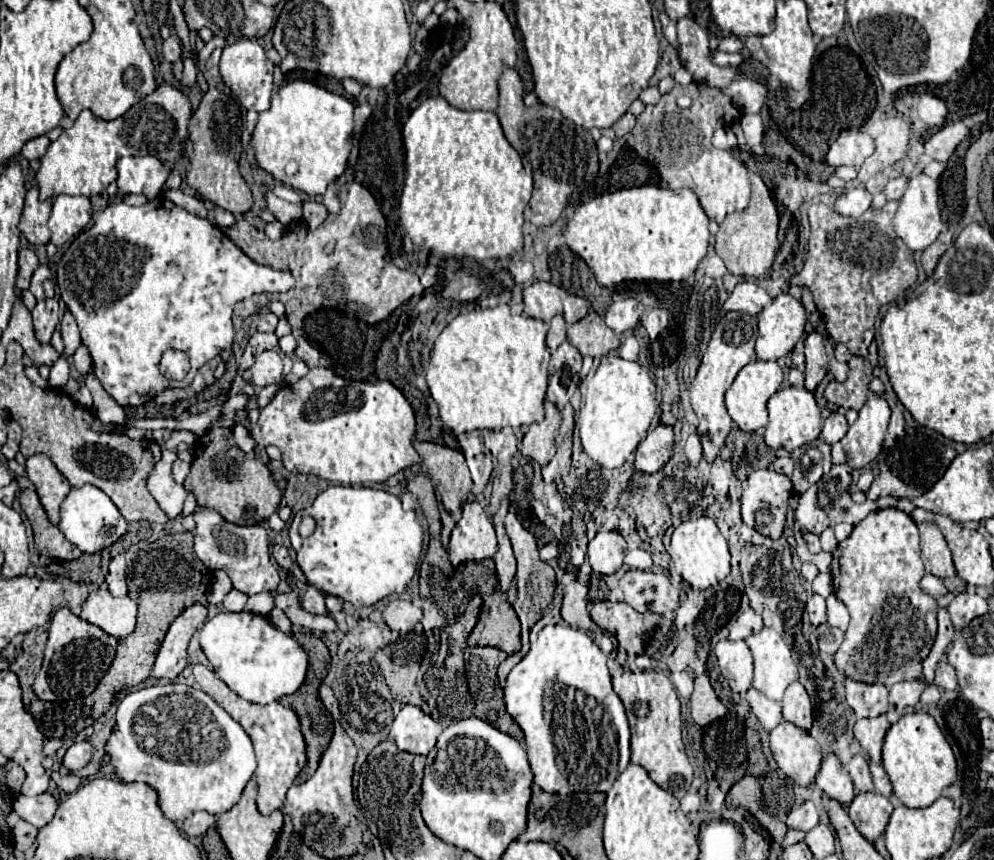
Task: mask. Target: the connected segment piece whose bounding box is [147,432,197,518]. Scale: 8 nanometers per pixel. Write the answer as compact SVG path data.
M173 432L169 440L161 444L161 458L155 464L153 472L147 476L147 488L151 496L157 500L159 508L169 516L177 518L183 510L183 502L187 498L187 492L181 484L173 480L171 468L177 460L177 444L179 442L195 442L197 438L191 432Z

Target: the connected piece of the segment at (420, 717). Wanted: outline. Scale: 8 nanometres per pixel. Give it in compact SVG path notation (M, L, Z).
M403 706L401 712L395 716L393 724L391 724L391 732L389 732L389 738L395 740L395 744L401 748L401 750L407 750L411 754L427 754L437 738L441 734L441 724L435 722L431 716L427 716L421 708L417 706Z

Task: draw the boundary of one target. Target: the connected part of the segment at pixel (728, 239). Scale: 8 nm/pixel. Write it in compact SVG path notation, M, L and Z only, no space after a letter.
M751 174L751 188L753 188L753 192L751 192L749 208L745 212L729 214L725 218L725 222L719 226L715 250L731 274L763 280L769 274L780 247L777 238L779 214L772 194L763 184L759 174Z

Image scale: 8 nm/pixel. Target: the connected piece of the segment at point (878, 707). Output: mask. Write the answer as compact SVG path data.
M845 678L847 704L853 708L857 718L879 716L887 710L887 688L885 684L865 684Z

